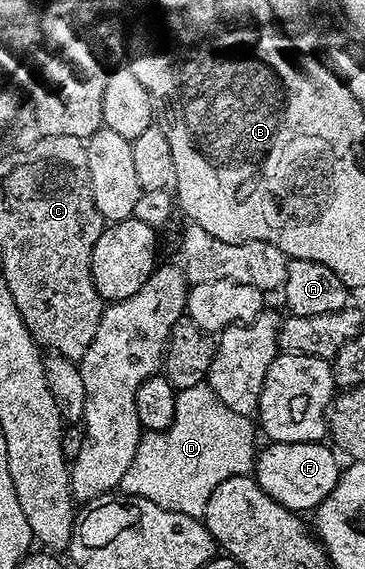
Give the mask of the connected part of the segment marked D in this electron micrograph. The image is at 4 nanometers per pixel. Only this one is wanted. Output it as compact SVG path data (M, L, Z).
M206 382L180 388L175 393L173 422L164 432L151 430L140 435L137 452L121 483L122 491L128 496L145 498L165 510L189 514L196 518L202 517L209 502L209 494L213 494L213 490L217 490L217 486L225 482L225 478L245 476L254 469L257 455L255 432L257 436L252 417L229 410L229 406L225 406L221 398L217 398L217 394Z

